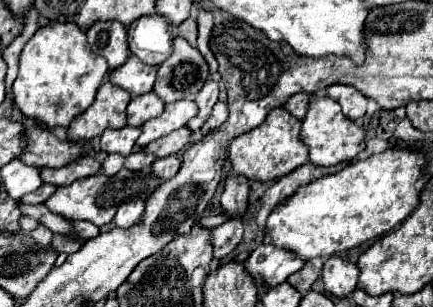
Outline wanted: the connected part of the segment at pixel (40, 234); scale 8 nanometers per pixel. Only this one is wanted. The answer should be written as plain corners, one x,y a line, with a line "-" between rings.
40,225
38,229
34,229
30,235
32,235
32,239
36,241
36,245
38,245
38,247
46,247
46,245
50,245
52,231
50,231
50,229
46,229
44,225

